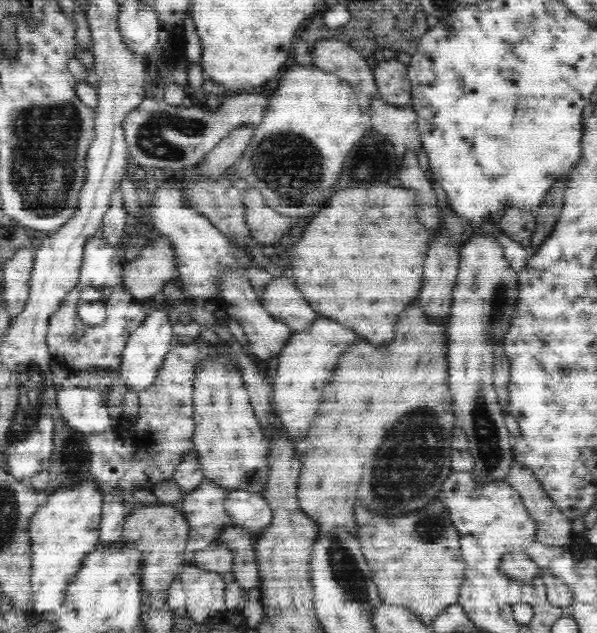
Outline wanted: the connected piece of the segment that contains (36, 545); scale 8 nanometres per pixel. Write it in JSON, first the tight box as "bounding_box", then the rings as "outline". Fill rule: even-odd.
{"bounding_box":[29,478,103,613],"outline":[[[90,478],[74,486],[48,491],[41,508],[29,523],[31,549],[31,608],[38,613],[52,612],[65,603],[70,581],[80,573],[81,565],[100,541],[103,495]]]}

